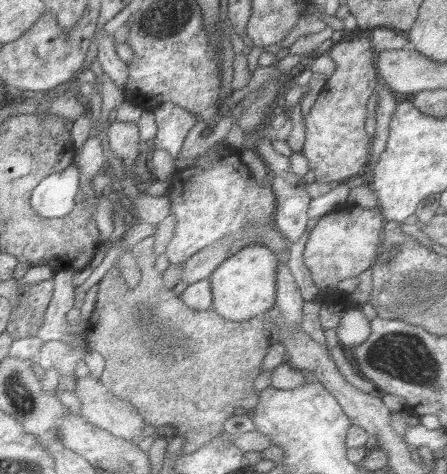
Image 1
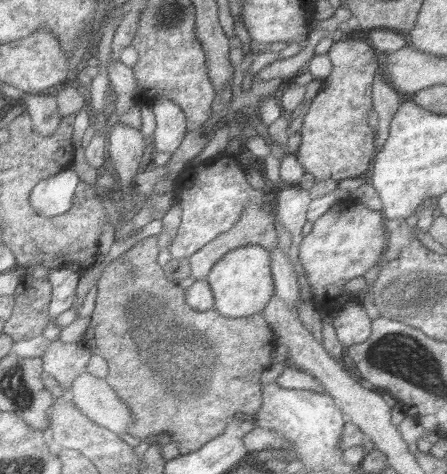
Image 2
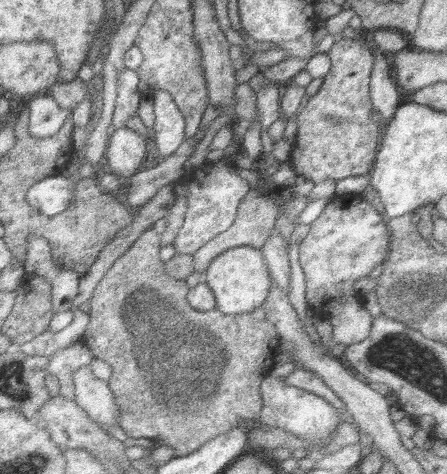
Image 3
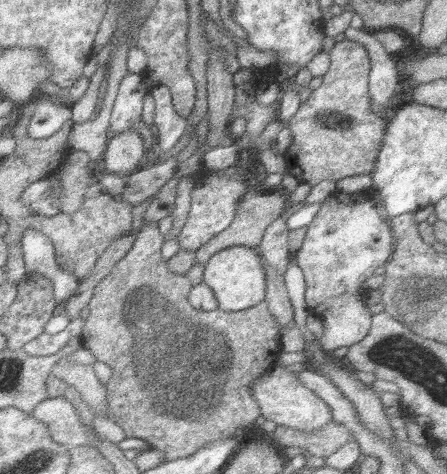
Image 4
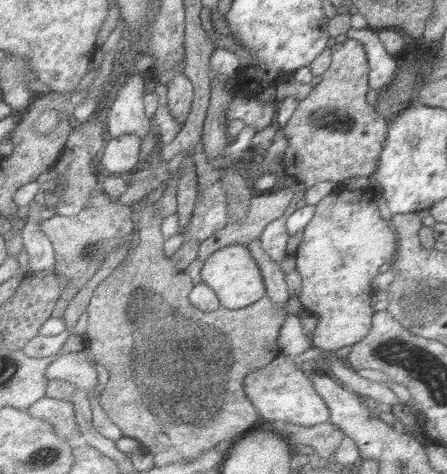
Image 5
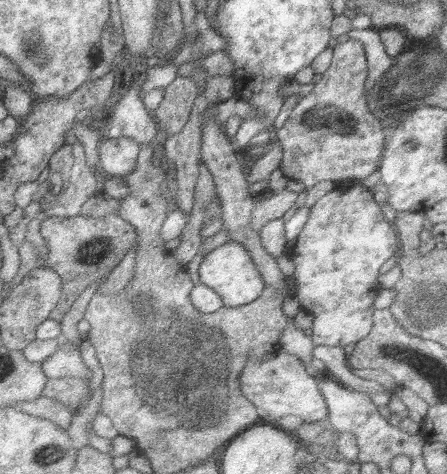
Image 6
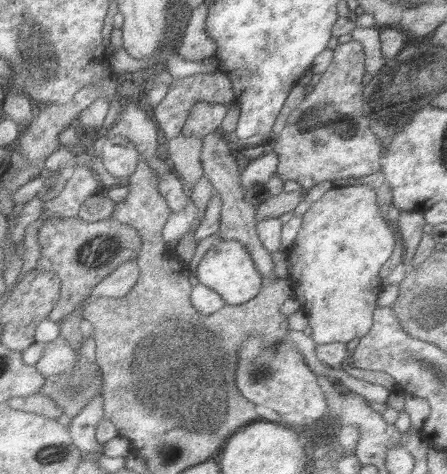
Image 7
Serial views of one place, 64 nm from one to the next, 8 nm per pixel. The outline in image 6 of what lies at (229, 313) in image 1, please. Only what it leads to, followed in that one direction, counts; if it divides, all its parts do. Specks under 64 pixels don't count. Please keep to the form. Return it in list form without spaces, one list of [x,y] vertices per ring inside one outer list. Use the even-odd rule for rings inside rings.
[[[229,242],[225,246],[219,246],[207,258],[203,258],[199,276],[201,276],[201,284],[207,284],[221,294],[221,298],[225,300],[225,308],[249,306],[257,298],[261,298],[265,294],[265,290],[269,288],[263,274],[259,272],[259,266],[255,264],[251,252],[239,242]]]

